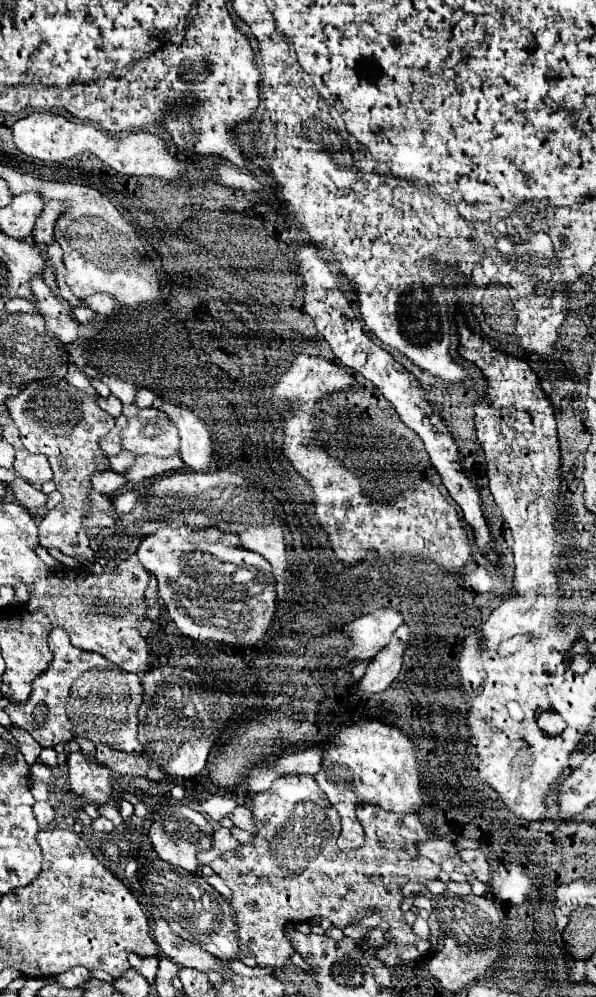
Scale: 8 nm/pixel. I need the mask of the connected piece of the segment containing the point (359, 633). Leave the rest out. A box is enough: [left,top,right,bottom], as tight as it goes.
[346,608,404,664]

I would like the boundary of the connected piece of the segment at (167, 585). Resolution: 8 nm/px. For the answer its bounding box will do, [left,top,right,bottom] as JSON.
[136,522,276,648]

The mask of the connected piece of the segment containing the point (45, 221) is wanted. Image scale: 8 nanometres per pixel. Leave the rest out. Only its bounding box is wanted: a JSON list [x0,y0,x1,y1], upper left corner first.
[32,200,60,244]

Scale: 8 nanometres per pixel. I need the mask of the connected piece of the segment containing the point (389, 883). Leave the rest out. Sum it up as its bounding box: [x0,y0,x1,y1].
[210,776,442,968]

